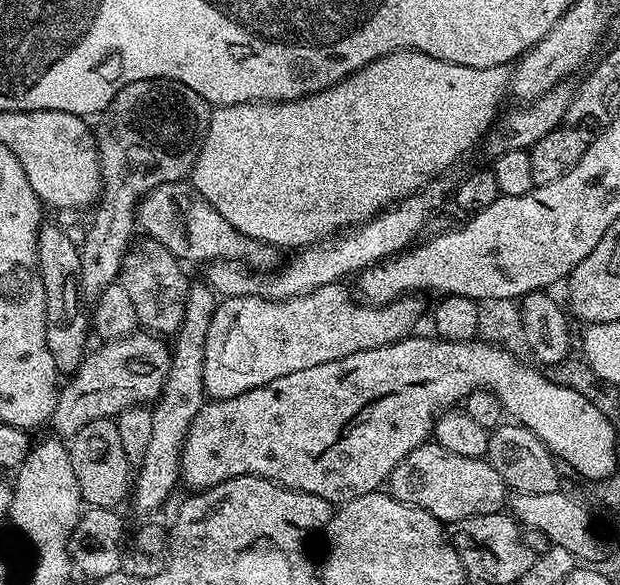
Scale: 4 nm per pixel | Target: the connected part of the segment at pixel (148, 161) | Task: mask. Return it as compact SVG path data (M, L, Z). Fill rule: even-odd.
M167 77L156 79L140 79L128 83L108 103L108 107L97 118L96 140L98 143L98 162L102 168L102 191L100 200L93 210L94 218L90 221L90 230L80 237L80 279L82 280L82 296L87 302L98 300L104 290L119 280L122 269L122 257L136 233L136 210L138 202L146 194L164 183L186 181L194 169L196 159L200 155L200 147L208 135L208 123L212 106L192 87L184 87L184 83L173 81Z

